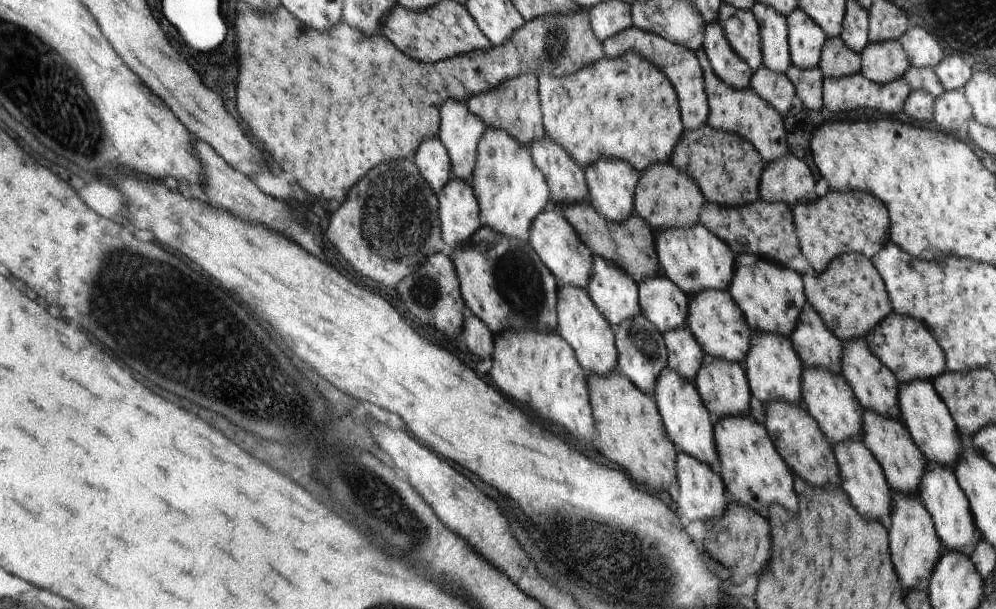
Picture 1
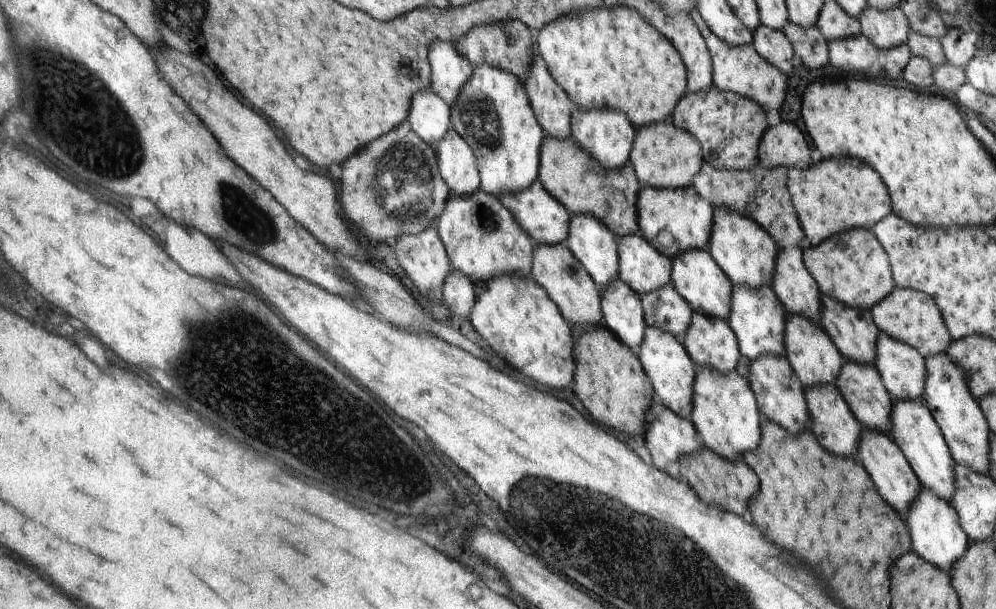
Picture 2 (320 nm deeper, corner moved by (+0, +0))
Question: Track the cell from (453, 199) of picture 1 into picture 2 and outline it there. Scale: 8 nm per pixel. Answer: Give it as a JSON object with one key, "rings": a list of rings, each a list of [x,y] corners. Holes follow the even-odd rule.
{"rings":[[[450,127],[445,137],[435,142],[434,150],[442,178],[450,186],[452,195],[469,195],[480,188],[477,155],[457,131]]]}

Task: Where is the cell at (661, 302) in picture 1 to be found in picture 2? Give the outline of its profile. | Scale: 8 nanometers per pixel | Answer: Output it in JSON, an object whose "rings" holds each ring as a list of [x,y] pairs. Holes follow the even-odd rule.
{"rings":[[[638,231],[621,236],[617,241],[620,247],[618,258],[620,259],[620,278],[632,290],[645,293],[660,289],[672,281],[673,261],[665,253],[658,251]]]}

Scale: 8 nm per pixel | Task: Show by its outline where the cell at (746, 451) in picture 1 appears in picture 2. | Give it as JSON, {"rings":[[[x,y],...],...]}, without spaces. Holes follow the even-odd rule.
{"rings":[[[697,367],[696,380],[693,382],[693,409],[689,418],[697,427],[702,444],[724,458],[735,461],[737,456],[754,450],[760,442],[761,426],[757,398],[753,389],[733,370],[726,374],[710,367]]]}

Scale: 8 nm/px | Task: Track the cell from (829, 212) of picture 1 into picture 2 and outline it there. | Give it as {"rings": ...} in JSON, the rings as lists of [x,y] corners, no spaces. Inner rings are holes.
{"rings":[[[828,158],[810,166],[808,170],[790,167],[790,194],[794,194],[797,214],[802,214],[802,228],[811,246],[853,228],[870,228],[892,212],[888,190],[880,176],[862,160],[856,158]]]}

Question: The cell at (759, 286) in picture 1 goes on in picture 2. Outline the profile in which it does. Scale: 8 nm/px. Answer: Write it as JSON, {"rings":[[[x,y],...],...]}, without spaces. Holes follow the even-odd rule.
{"rings":[[[716,203],[713,206],[712,236],[706,246],[708,252],[733,280],[734,285],[770,286],[776,276],[777,258],[780,256],[778,242],[749,216],[740,214],[724,203]]]}

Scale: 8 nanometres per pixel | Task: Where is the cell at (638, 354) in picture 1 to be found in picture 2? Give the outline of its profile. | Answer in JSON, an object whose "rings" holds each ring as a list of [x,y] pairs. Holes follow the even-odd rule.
{"rings":[[[621,278],[606,286],[602,293],[603,324],[606,328],[635,351],[640,349],[645,338],[645,316],[636,291],[632,290]]]}

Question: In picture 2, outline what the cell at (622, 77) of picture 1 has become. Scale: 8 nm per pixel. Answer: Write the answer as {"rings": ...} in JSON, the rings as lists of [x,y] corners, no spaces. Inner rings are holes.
{"rings":[[[604,4],[593,9],[580,9],[579,13],[566,13],[561,17],[555,18],[550,21],[542,30],[535,33],[537,39],[539,53],[547,62],[549,70],[555,81],[558,82],[564,90],[566,90],[569,97],[578,109],[598,109],[598,108],[614,108],[614,110],[624,111],[634,124],[634,128],[643,127],[650,123],[665,121],[677,104],[680,102],[688,90],[688,70],[686,70],[685,63],[678,52],[677,47],[673,45],[656,27],[647,22],[642,14],[640,14],[634,7],[616,5],[613,7],[605,7]]]}

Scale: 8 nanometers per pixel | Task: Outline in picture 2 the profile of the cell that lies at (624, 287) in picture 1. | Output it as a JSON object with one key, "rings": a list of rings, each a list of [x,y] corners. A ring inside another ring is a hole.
{"rings":[[[575,214],[572,216],[572,224],[569,228],[569,237],[565,244],[571,250],[572,254],[589,271],[593,281],[598,286],[610,286],[612,282],[620,278],[620,259],[618,253],[620,247],[617,245],[616,234],[604,222],[594,215]]]}

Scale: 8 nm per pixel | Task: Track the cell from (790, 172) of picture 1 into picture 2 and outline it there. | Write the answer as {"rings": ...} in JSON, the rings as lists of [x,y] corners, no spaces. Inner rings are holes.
{"rings":[[[781,121],[765,132],[760,144],[759,164],[769,169],[775,166],[802,170],[810,166],[810,150],[802,130],[794,123]]]}

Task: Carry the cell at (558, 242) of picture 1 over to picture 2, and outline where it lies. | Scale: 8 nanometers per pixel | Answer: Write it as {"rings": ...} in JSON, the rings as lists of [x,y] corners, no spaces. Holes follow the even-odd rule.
{"rings":[[[536,180],[534,184],[515,193],[500,193],[498,198],[510,210],[516,221],[524,230],[534,237],[540,244],[553,245],[558,243],[565,244],[569,237],[569,228],[572,224],[572,214],[567,210],[557,198],[549,193],[543,184]]]}

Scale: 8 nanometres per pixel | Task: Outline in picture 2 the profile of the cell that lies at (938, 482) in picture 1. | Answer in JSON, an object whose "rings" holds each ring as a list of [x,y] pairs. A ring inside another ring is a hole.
{"rings":[[[920,399],[893,400],[892,424],[888,431],[895,443],[909,459],[914,474],[921,481],[921,486],[931,490],[951,504],[954,494],[953,464],[954,460],[946,444],[941,427],[937,425],[932,411]]]}

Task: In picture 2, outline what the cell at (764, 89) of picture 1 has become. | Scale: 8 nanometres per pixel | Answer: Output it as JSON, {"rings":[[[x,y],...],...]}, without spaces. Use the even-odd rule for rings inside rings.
{"rings":[[[760,24],[756,30],[753,30],[753,45],[764,60],[777,66],[787,78],[791,75],[795,52],[792,43],[782,31]]]}

